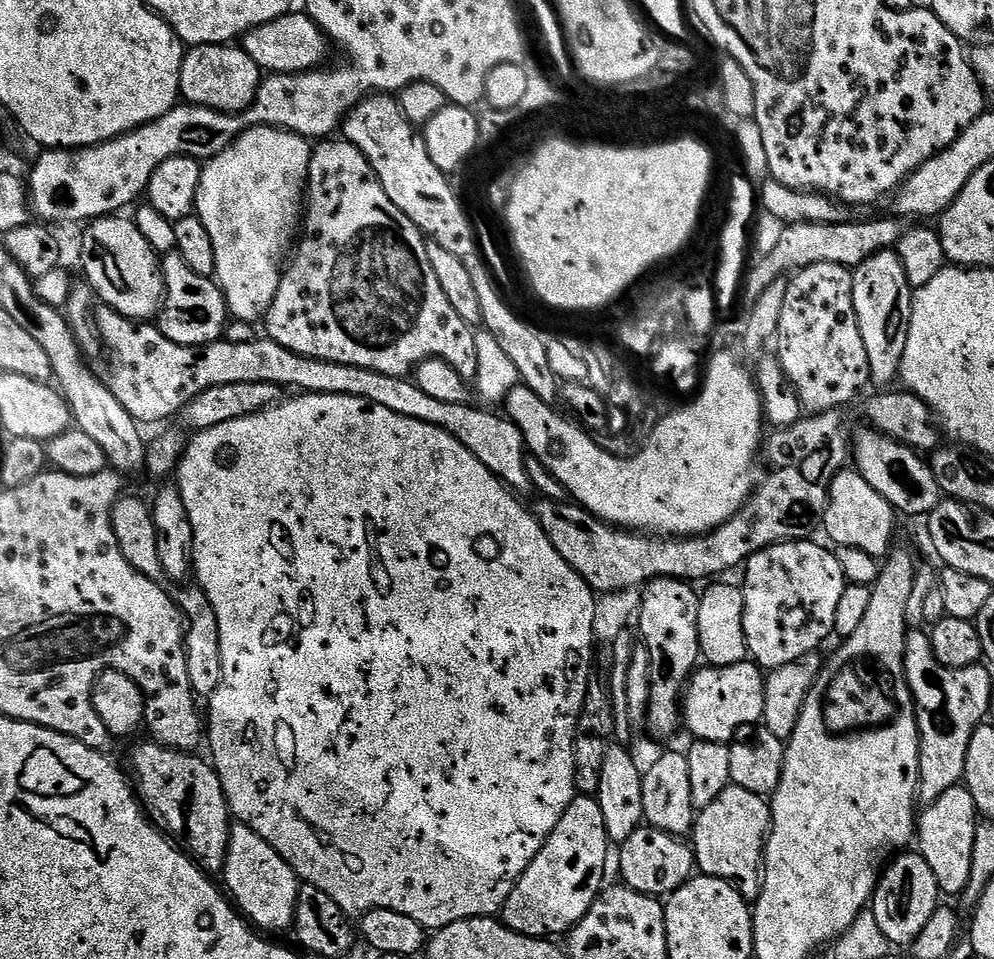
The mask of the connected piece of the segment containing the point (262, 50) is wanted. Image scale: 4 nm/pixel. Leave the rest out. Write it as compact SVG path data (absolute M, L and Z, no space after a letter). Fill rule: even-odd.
M293 10L266 22L242 37L244 53L265 73L291 74L319 69L328 56L330 41L322 29L303 11ZM321 63L321 64L320 64Z

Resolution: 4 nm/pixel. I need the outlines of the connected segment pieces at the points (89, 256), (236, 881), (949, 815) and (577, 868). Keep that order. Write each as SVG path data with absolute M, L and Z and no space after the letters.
M113 214L93 220L83 229L84 241L80 244L80 268L84 271L87 287L98 297L101 305L114 309L128 320L148 322L159 313L164 298L164 269L161 257L146 242L135 219L124 214Z
M233 823L230 830L222 879L225 884L223 887L234 901L235 907L257 929L284 932L287 928L289 931L293 927L296 919L298 890L302 881L295 870L278 854L276 848L270 846L264 838L258 838L258 834L254 834L254 830L250 830L245 824Z
M957 786L946 790L942 798L927 805L918 816L919 855L934 870L941 893L945 897L959 897L966 882L970 882L970 862L974 858L974 834L978 823L976 803L967 787Z
M577 795L542 850L538 850L534 862L526 866L522 878L510 890L510 898L506 898L502 909L502 923L518 934L537 938L560 938L571 932L605 887L608 848L606 818L602 818L599 799Z

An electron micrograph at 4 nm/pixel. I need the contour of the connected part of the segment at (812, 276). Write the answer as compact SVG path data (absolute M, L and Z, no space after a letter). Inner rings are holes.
M818 262L797 271L788 281L775 339L780 340L781 368L787 379L803 393L803 407L809 413L843 409L843 404L850 403L864 387L869 387L870 358L866 358L862 330L858 330L854 282L847 267Z

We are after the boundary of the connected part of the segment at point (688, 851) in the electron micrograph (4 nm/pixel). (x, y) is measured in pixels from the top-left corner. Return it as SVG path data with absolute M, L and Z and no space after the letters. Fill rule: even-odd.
M642 826L634 830L634 834L630 834L630 838L626 838L626 842L619 845L618 852L620 852L620 876L624 879L621 881L635 892L641 892L647 896L667 898L673 892L677 892L694 875L694 853L691 843L651 826Z

